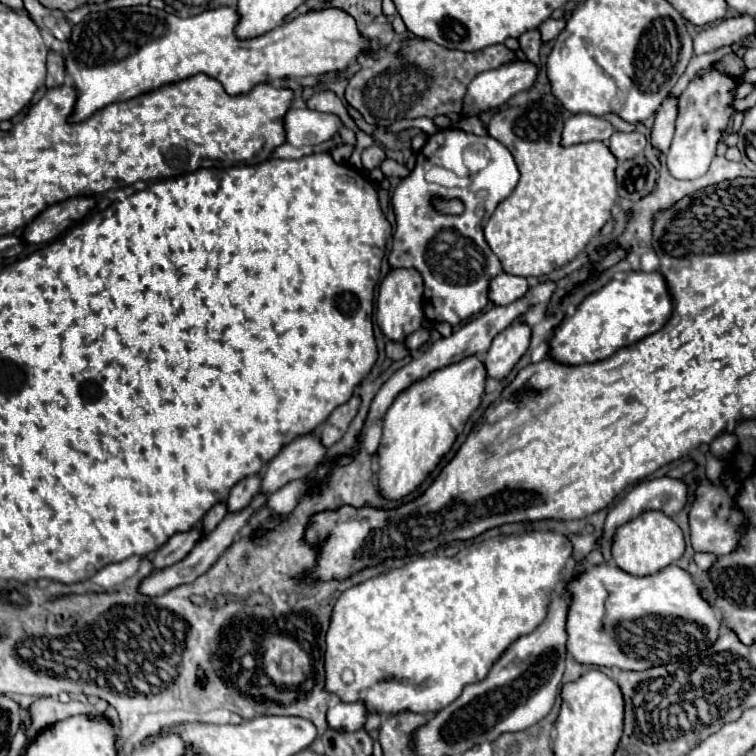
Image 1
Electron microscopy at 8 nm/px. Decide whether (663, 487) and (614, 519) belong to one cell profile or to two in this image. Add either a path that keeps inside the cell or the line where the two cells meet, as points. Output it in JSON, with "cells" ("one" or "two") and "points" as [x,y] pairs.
{"cells":"one","points":[[614,515]]}

